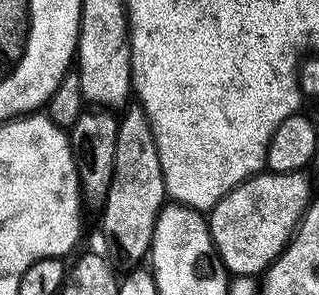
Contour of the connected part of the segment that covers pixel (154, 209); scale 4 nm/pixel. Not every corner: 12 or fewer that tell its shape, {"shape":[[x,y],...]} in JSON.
{"shape":[[149,116],[119,118],[103,230],[125,261],[150,255],[168,202]]}

